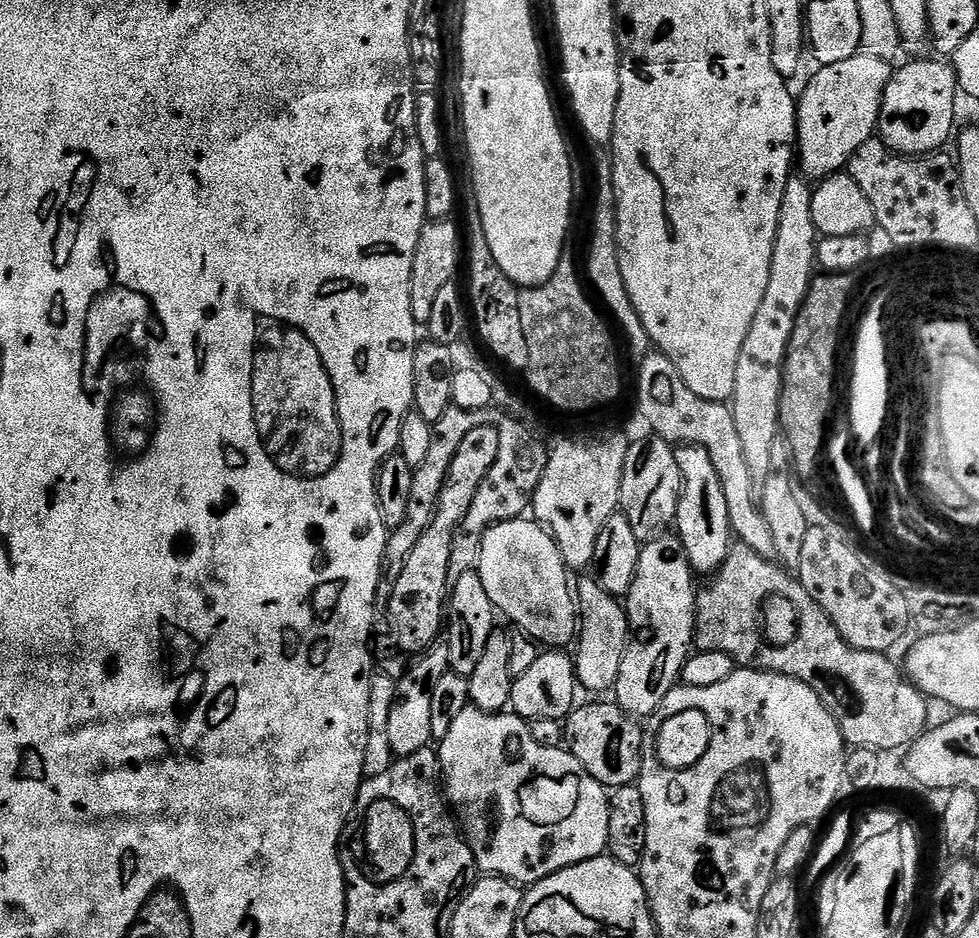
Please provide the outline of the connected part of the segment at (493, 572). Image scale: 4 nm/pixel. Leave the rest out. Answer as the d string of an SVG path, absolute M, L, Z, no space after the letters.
M517 518L488 528L480 543L478 571L482 578L482 586L486 586L486 594L490 598L493 609L499 615L501 612L502 615L509 616L520 627L517 629L523 635L556 650L567 649L569 647L567 644L577 639L578 604L570 584L568 588L570 569L564 563L552 533L543 524L532 518Z

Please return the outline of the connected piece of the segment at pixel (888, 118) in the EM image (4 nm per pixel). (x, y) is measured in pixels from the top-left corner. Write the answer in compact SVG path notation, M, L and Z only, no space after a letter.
M947 59L912 60L897 67L886 86L880 111L879 139L887 148L902 156L926 156L951 141L956 124L956 70Z

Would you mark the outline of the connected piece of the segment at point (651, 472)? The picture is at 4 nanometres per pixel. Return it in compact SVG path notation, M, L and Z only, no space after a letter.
M655 434L629 443L626 466L623 467L620 510L630 522L634 536L646 542L675 519L677 502L680 500L683 484L678 467L675 447Z

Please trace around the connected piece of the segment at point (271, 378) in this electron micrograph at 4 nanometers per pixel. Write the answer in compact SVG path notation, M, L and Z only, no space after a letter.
M254 310L247 405L254 410L255 425L272 460L288 475L303 479L325 476L340 460L341 424L337 416L336 395L313 337L303 333L303 328L292 320L273 318L272 312Z

